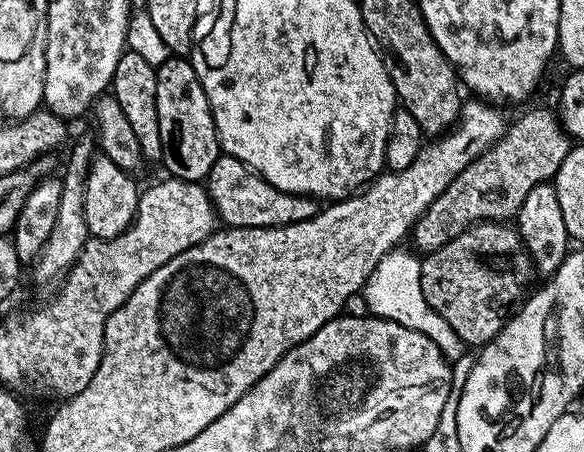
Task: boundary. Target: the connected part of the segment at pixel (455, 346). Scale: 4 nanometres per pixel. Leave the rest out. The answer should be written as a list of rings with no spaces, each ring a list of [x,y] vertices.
[[[412,250],[400,251],[388,252],[364,283],[362,297],[364,296],[365,302],[368,303],[367,311],[382,320],[393,320],[418,334],[426,334],[426,338],[430,338],[430,342],[438,346],[445,360],[456,362],[456,359],[466,352],[466,346],[460,341],[458,334],[454,334],[454,330],[446,326],[446,318],[438,315],[426,302],[420,285],[421,257]]]

